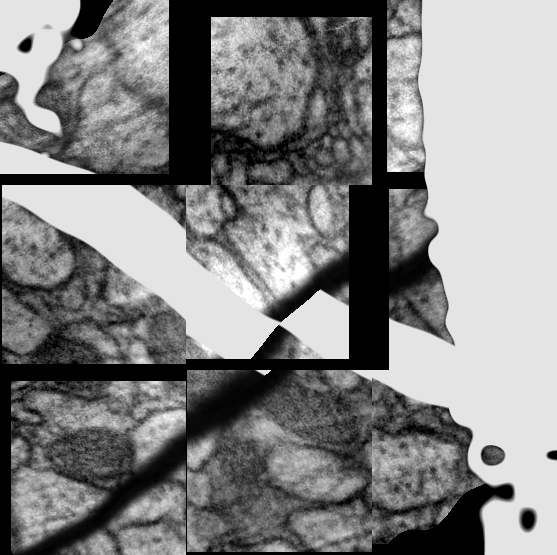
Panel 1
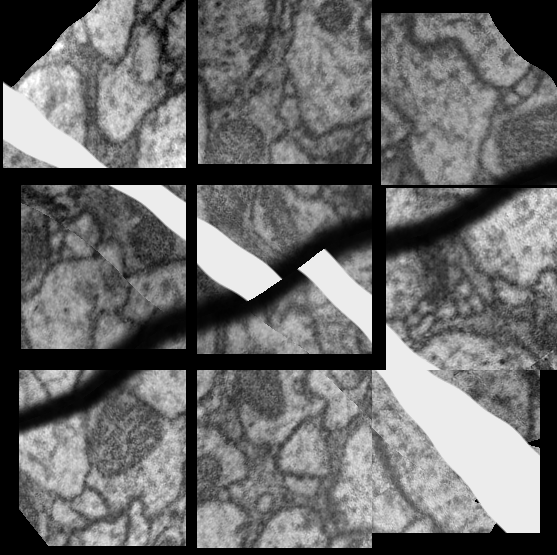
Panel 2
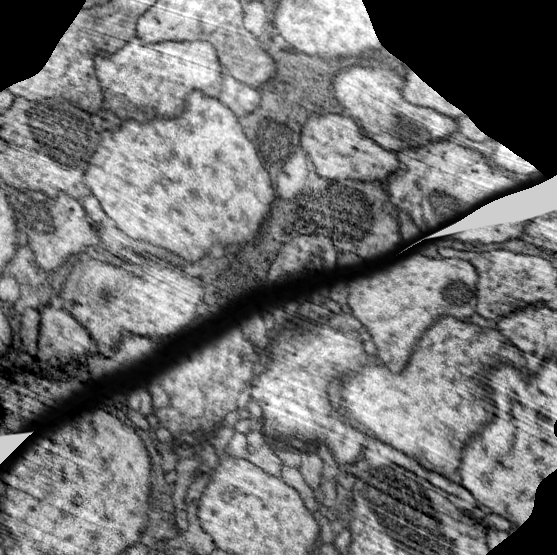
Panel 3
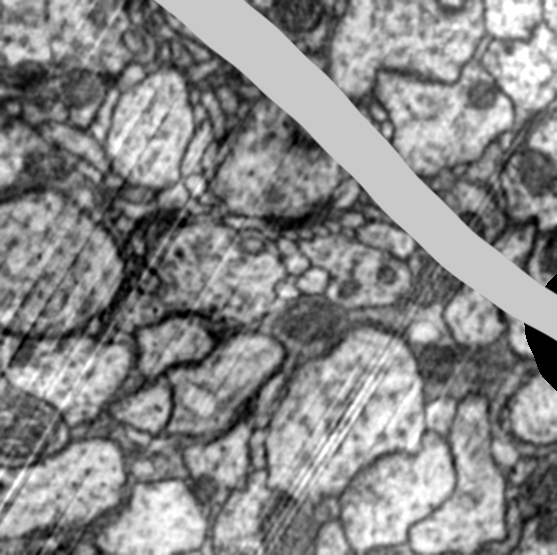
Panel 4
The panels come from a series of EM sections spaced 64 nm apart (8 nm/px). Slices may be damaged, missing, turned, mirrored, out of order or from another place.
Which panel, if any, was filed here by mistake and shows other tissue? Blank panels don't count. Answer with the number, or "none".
none

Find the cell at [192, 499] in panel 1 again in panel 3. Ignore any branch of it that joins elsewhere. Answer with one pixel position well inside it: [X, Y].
[240, 100]

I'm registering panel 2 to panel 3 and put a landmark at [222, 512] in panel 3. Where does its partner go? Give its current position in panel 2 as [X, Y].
[517, 248]

